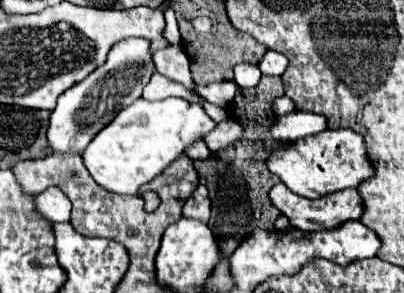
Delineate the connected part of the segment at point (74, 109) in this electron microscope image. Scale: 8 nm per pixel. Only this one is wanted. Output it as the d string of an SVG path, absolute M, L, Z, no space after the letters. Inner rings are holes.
M124 40L116 44L116 48L112 48L112 54L108 54L104 66L96 68L96 72L88 74L82 82L74 84L58 98L58 104L52 110L48 122L48 146L60 154L82 154L84 148L92 142L92 136L96 136L106 124L110 124L118 110L140 98L152 74L154 62L148 56L146 40Z

